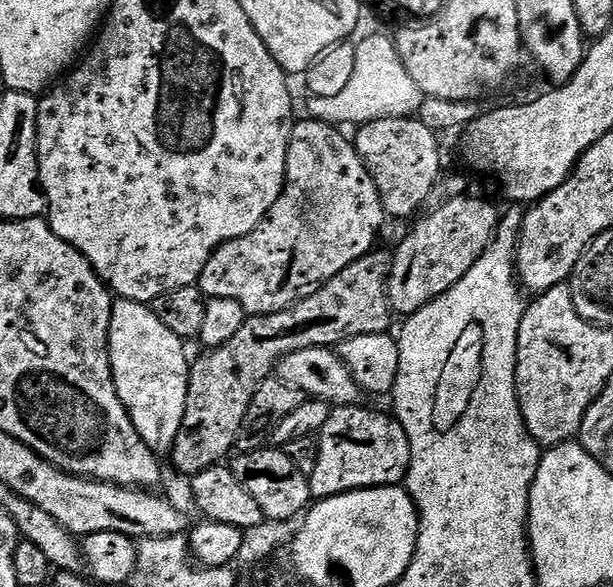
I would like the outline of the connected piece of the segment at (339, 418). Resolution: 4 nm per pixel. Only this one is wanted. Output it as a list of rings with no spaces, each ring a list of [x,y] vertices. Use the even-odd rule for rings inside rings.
[[[365,405],[336,407],[319,431],[318,465],[310,477],[313,500],[329,499],[347,491],[403,484],[410,465],[410,441],[406,429],[391,414],[371,411]]]

